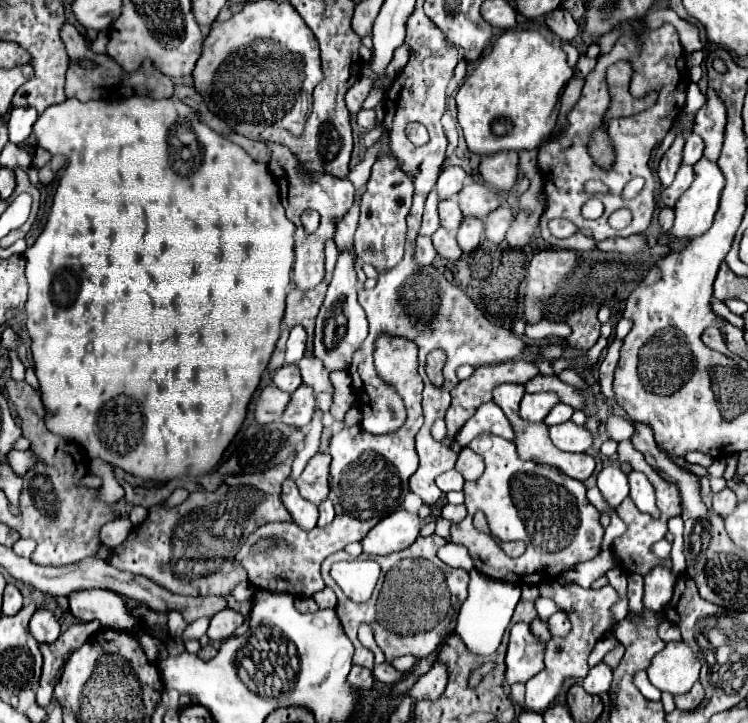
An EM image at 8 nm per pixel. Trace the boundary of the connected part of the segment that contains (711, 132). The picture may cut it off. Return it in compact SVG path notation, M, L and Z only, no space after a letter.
M718 95L708 97L706 105L694 117L694 133L702 137L706 149L704 157L716 161L724 141L724 125L726 125L726 109Z

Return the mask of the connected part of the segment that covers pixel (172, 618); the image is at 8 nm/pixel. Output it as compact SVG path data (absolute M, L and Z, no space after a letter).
M168 613L168 629L174 639L178 639L182 635L182 631L186 629L186 621L182 621L180 613Z

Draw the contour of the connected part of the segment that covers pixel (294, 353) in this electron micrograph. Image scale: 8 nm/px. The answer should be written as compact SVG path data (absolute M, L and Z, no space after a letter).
M302 325L292 327L288 343L286 343L286 363L298 363L304 357L306 339L308 339L308 333Z

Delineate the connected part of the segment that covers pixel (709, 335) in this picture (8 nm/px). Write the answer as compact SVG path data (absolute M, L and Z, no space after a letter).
M708 327L708 329L702 333L702 341L704 341L704 343L710 347L710 349L720 351L720 353L724 353L724 355L732 353L732 351L726 347L726 343L724 343L722 333L720 333L718 329L714 329L714 327Z

